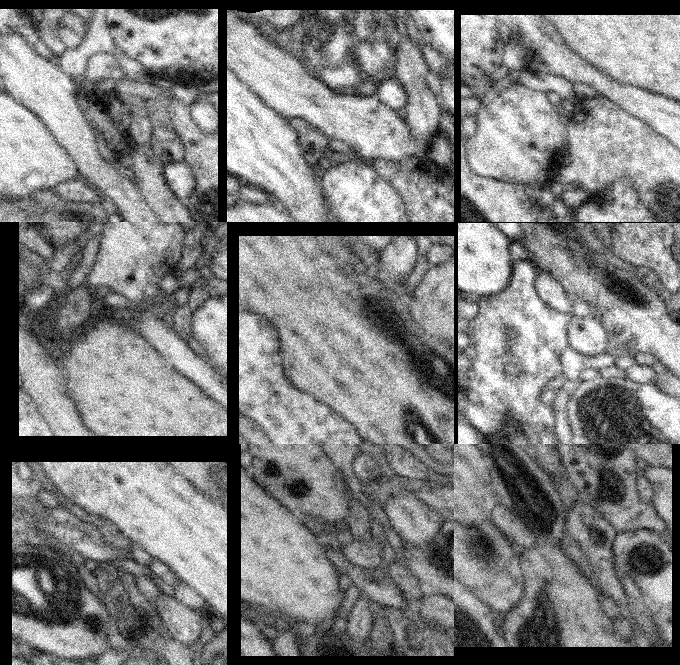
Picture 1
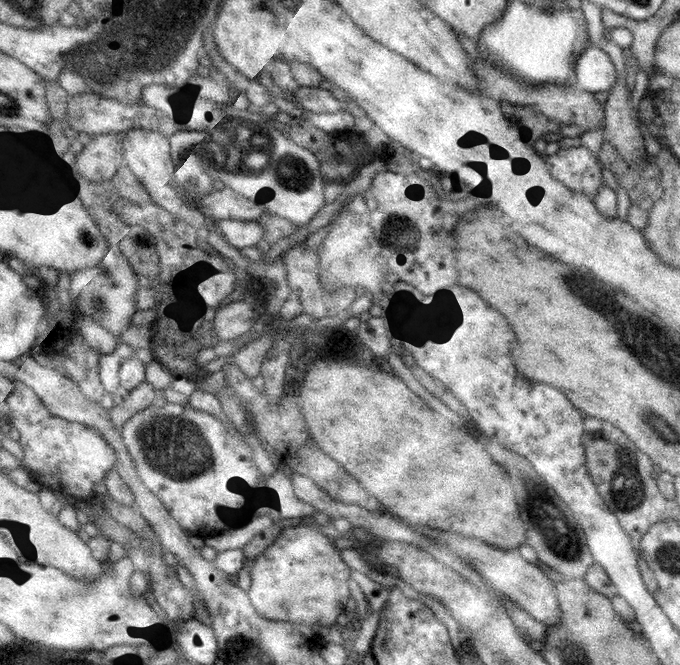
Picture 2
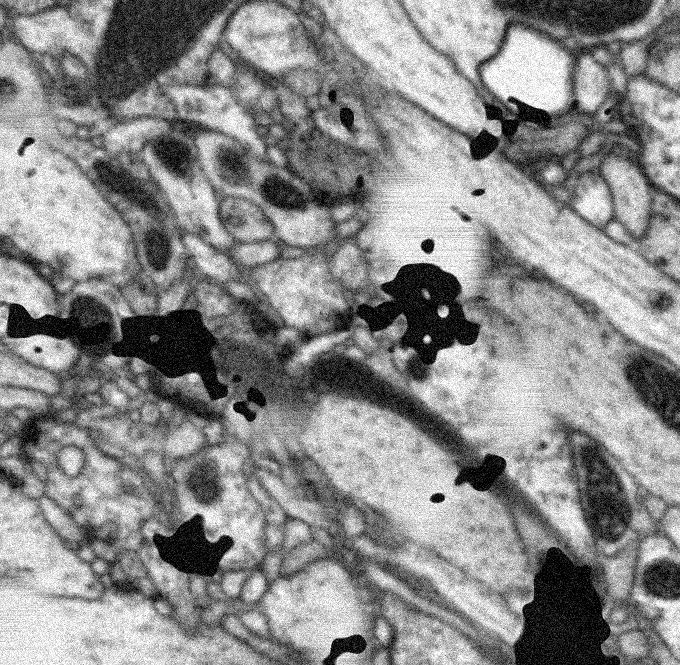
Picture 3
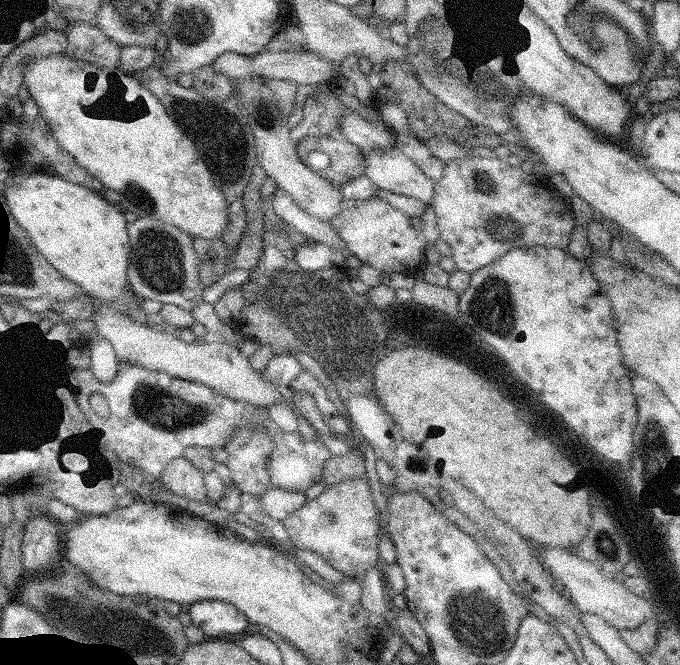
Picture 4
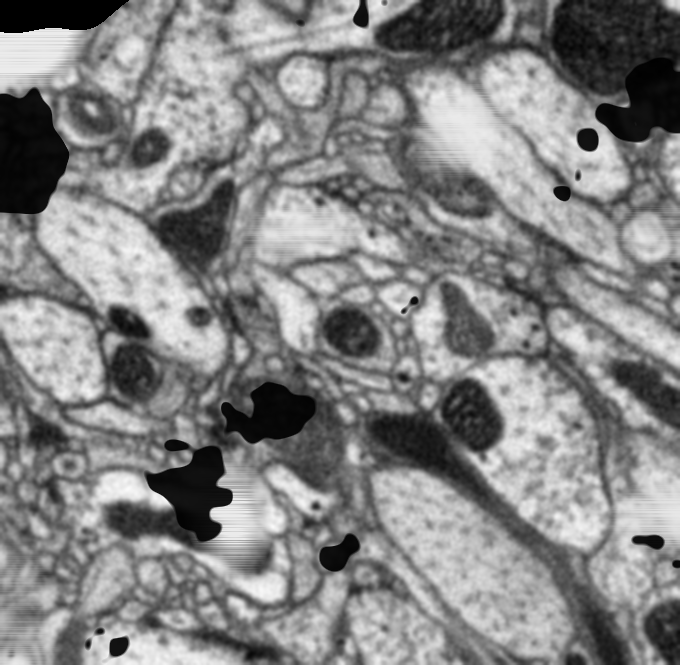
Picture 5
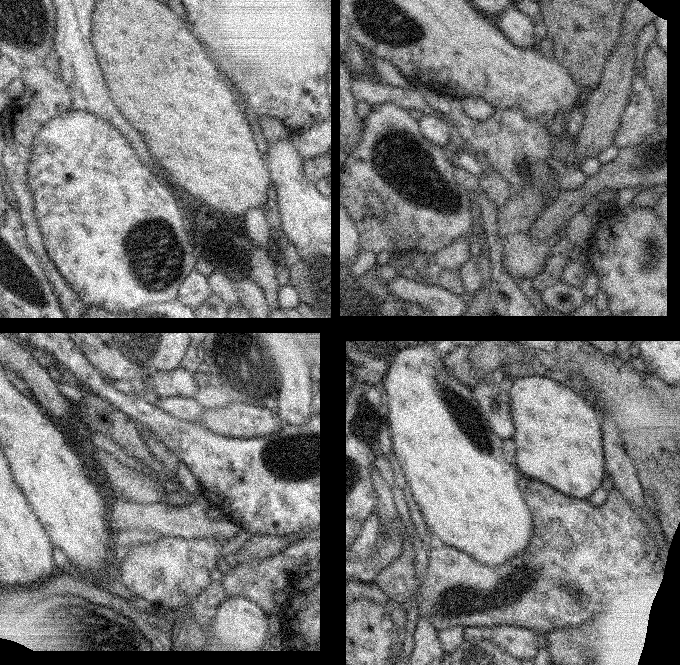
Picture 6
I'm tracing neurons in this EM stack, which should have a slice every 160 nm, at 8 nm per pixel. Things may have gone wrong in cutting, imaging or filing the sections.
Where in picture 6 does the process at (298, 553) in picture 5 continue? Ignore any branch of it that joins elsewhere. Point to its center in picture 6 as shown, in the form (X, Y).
(349, 127)

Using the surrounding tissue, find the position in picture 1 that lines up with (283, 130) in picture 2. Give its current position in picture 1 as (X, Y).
(89, 580)

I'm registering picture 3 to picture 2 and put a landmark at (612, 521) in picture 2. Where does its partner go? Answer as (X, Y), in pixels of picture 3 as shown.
(599, 544)

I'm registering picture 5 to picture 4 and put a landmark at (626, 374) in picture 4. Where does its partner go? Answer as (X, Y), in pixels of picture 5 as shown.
(597, 481)

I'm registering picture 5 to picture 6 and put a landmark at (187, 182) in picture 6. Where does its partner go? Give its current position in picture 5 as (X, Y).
(463, 495)

